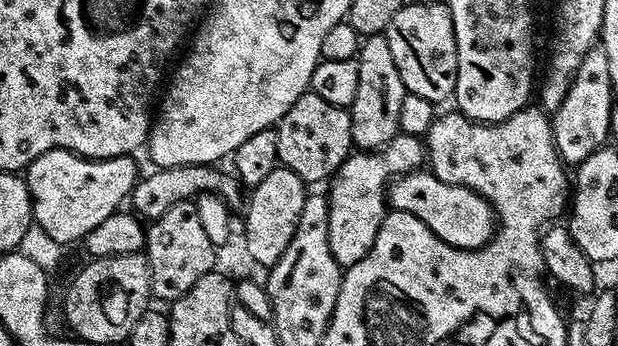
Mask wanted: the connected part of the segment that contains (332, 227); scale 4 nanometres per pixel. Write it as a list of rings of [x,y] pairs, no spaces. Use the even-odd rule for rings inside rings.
[[[397,133],[380,149],[371,151],[353,151],[348,158],[340,164],[338,171],[332,174],[330,184],[326,189],[328,199],[328,234],[330,235],[330,255],[341,267],[347,267],[358,263],[374,247],[374,239],[378,239],[378,227],[382,223],[386,210],[389,208],[386,190],[397,177],[403,173],[413,173],[414,170],[421,168],[426,161],[426,145],[423,140],[414,135]]]

